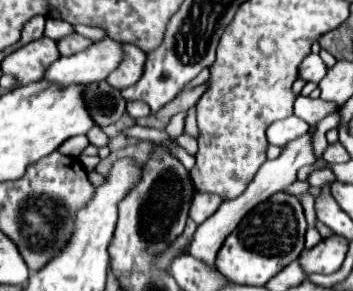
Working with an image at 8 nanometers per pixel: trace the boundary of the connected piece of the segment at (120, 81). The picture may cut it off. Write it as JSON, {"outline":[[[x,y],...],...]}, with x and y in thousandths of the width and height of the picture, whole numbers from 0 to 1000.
{"outline":[[[351,148],[346,168],[351,168],[351,196],[346,196],[340,223],[300,271],[329,306],[380,292],[397,271],[397,251],[408,237],[408,196],[414,196],[414,182],[374,148]]]}

